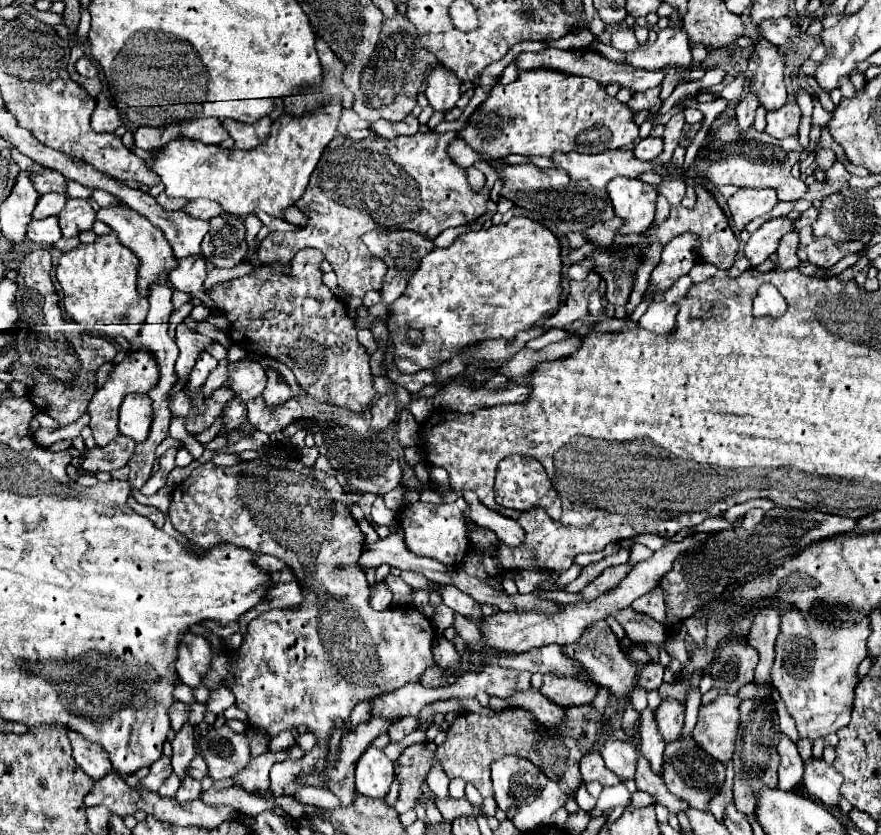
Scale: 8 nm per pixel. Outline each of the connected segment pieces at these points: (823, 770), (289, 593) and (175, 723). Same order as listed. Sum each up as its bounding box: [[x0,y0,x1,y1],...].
[[804,759,842,807],[238,569,304,637],[170,703,190,733]]

